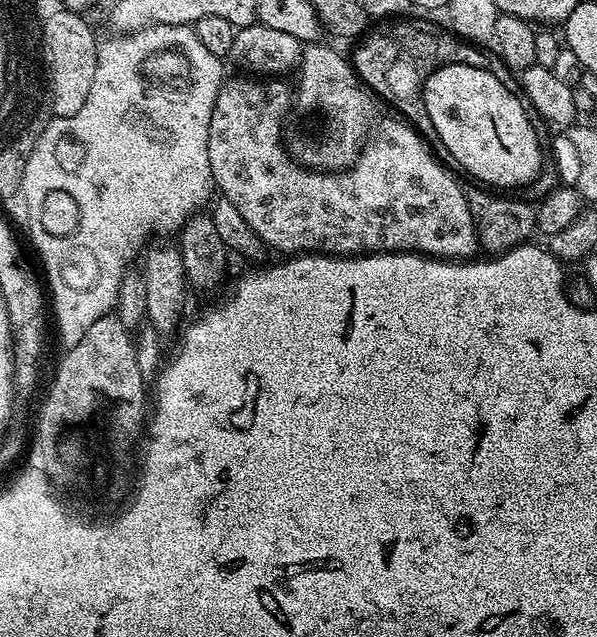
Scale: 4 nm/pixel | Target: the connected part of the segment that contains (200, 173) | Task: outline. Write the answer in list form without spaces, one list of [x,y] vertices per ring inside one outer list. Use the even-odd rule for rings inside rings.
[[[157,23],[154,27],[144,27],[138,31],[130,31],[128,33],[114,34],[114,39],[102,38],[97,45],[97,64],[95,65],[95,81],[91,81],[91,93],[87,93],[87,101],[83,101],[83,109],[79,109],[79,113],[75,113],[70,119],[54,118],[49,121],[42,131],[42,135],[38,139],[38,143],[34,149],[31,150],[30,157],[27,158],[26,169],[23,171],[21,184],[24,185],[25,190],[19,193],[20,197],[27,198],[29,207],[33,207],[33,232],[28,235],[31,243],[37,246],[37,251],[41,254],[41,263],[45,266],[45,275],[49,278],[49,287],[53,290],[53,302],[51,303],[52,314],[61,311],[61,320],[55,323],[56,330],[61,331],[61,335],[66,339],[66,344],[72,345],[80,341],[87,329],[98,321],[104,315],[110,314],[118,306],[118,295],[120,293],[120,283],[123,281],[124,269],[128,268],[133,258],[138,258],[139,252],[146,246],[146,239],[143,237],[149,235],[152,231],[173,231],[173,233],[180,232],[181,227],[184,226],[192,215],[198,214],[202,210],[201,207],[205,202],[210,202],[211,196],[214,194],[215,184],[213,182],[213,174],[211,173],[211,161],[207,157],[207,133],[211,129],[211,113],[215,109],[215,101],[217,94],[223,82],[223,74],[221,75],[222,60],[218,56],[211,53],[211,49],[207,49],[207,45],[203,45],[203,41],[199,41],[196,30],[189,25],[167,25],[166,23]],[[53,191],[69,191],[69,199],[77,199],[77,207],[81,207],[81,211],[73,211],[73,215],[69,215],[69,219],[61,219],[61,211],[41,211],[41,207],[45,207],[45,199],[49,199],[49,195],[53,195]]]

